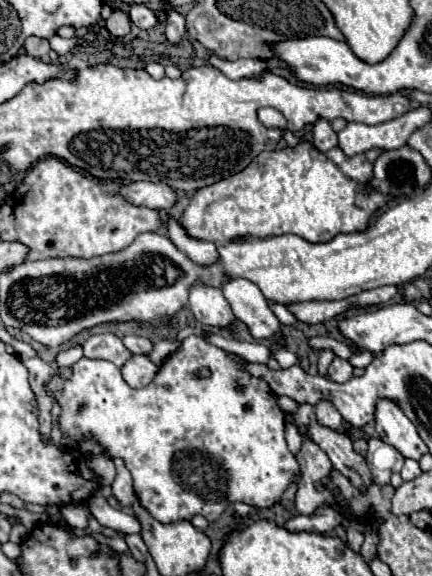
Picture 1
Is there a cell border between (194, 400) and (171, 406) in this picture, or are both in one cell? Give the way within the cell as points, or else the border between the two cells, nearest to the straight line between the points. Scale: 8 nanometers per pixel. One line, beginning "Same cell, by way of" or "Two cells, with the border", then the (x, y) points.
Same cell, by way of (184, 404)

